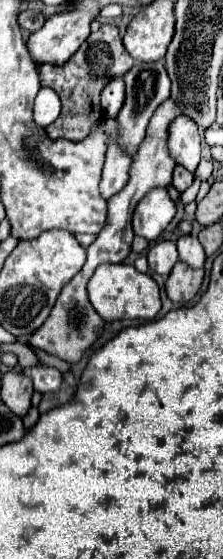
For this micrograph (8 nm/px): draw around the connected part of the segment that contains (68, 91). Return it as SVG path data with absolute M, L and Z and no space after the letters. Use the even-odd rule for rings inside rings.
M101 25L101 29L91 33L87 41L77 49L77 53L61 67L39 65L37 73L41 85L51 87L61 99L61 115L45 129L47 135L51 139L65 137L69 141L83 141L87 135L91 135L103 121L103 111L99 105L101 91L111 79L123 77L129 67L133 67L133 59L125 51L119 29L115 25Z

